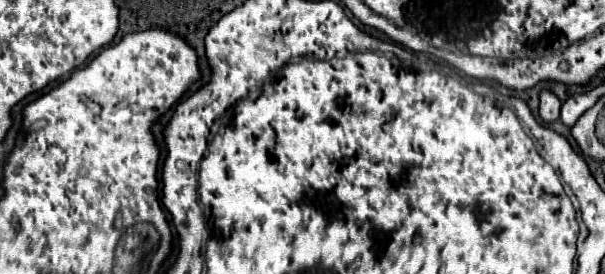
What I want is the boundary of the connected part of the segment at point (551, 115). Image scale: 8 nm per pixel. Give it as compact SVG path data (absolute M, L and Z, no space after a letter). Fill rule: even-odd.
M542 91L542 95L540 95L540 109L538 111L540 111L542 121L546 121L546 123L556 121L558 115L560 115L560 101L558 101L558 97L554 93L550 93L550 91Z

